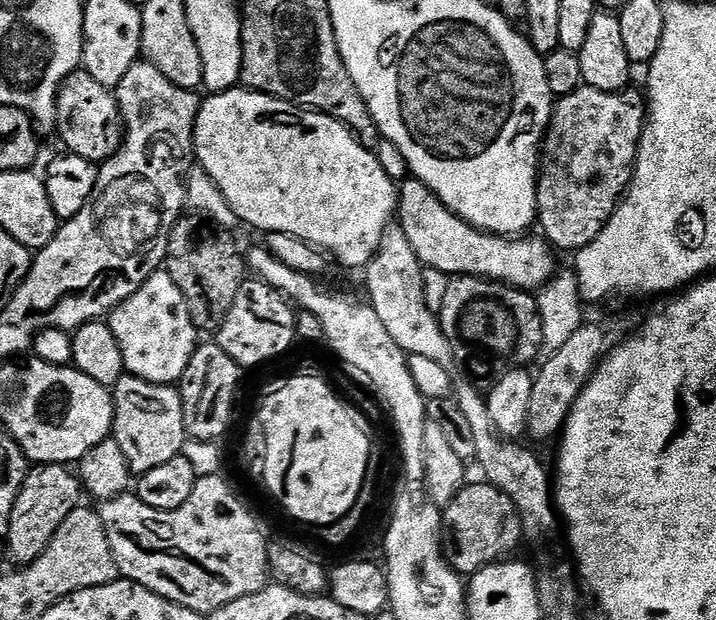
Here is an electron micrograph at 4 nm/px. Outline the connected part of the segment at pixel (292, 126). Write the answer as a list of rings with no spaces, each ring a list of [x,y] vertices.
[[[243,86],[209,95],[196,115],[192,139],[194,160],[222,190],[237,221],[261,228],[264,234],[294,234],[341,260],[348,268],[363,269],[372,261],[382,234],[398,212],[398,184],[382,170],[375,151],[365,146],[345,124],[321,112],[298,110],[295,104],[254,92]]]

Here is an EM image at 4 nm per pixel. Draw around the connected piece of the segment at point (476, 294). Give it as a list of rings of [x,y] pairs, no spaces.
[[[478,276],[449,279],[438,319],[450,342],[453,361],[473,372],[477,381],[487,376],[499,378],[515,368],[528,368],[541,355],[542,318],[537,297],[522,288],[481,280]]]

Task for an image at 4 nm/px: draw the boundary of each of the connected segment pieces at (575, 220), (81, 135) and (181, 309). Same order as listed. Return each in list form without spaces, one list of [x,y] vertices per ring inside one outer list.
[[[582,86],[574,94],[559,97],[552,110],[552,121],[544,133],[544,143],[540,149],[538,179],[536,181],[536,219],[543,239],[553,249],[575,254],[586,247],[606,226],[606,222],[620,205],[632,172],[636,168],[636,155],[640,139],[644,133],[646,100],[633,90],[623,92],[603,92]]]
[[[77,70],[64,79],[64,85],[56,98],[56,115],[60,140],[68,147],[65,149],[71,155],[86,158],[99,166],[120,149],[124,134],[116,93],[102,86],[102,82],[94,82],[88,72]]]
[[[166,270],[154,273],[137,292],[130,294],[111,312],[106,323],[114,330],[114,338],[118,338],[125,373],[151,384],[175,385],[198,347],[198,329],[190,318],[186,298],[182,298],[182,290],[174,286],[174,278]]]

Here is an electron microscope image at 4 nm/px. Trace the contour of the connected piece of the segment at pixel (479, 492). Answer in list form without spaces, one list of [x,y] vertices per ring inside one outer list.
[[[465,483],[442,512],[443,527],[447,531],[449,528],[456,539],[456,549],[453,550],[452,556],[450,552],[450,563],[453,570],[464,578],[471,578],[486,566],[511,557],[515,553],[512,551],[520,544],[520,536],[525,535],[514,502],[510,502],[510,498],[506,498],[506,494],[502,494],[502,490],[492,484],[479,483]]]

